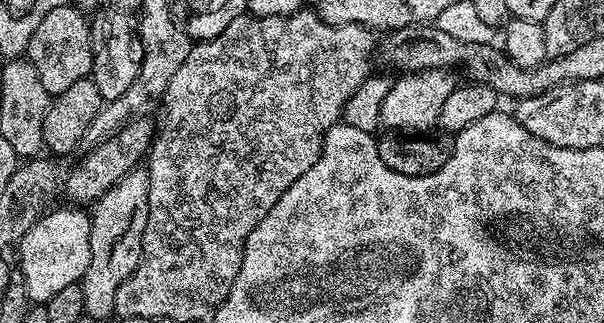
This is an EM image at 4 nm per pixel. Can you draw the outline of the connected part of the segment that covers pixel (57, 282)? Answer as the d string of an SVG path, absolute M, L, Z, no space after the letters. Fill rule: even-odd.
M83 208L56 209L45 212L20 240L18 271L24 280L28 300L43 303L65 287L83 282L86 267L90 267L90 227L92 218Z

